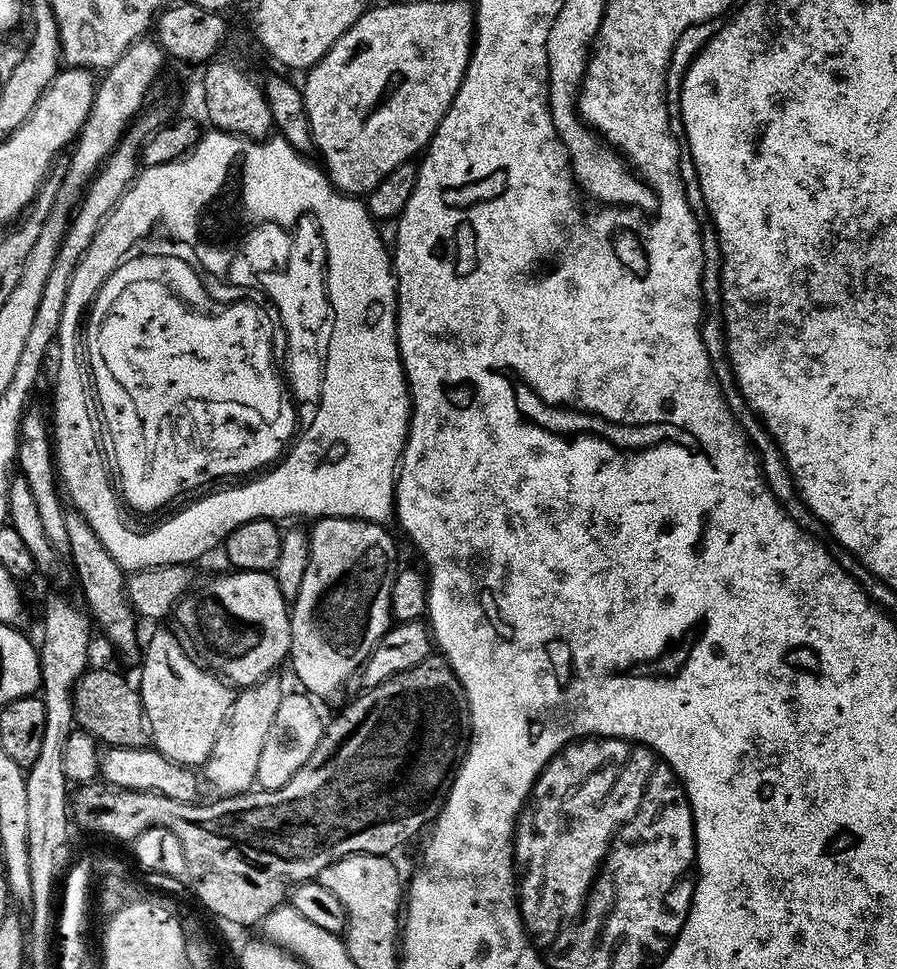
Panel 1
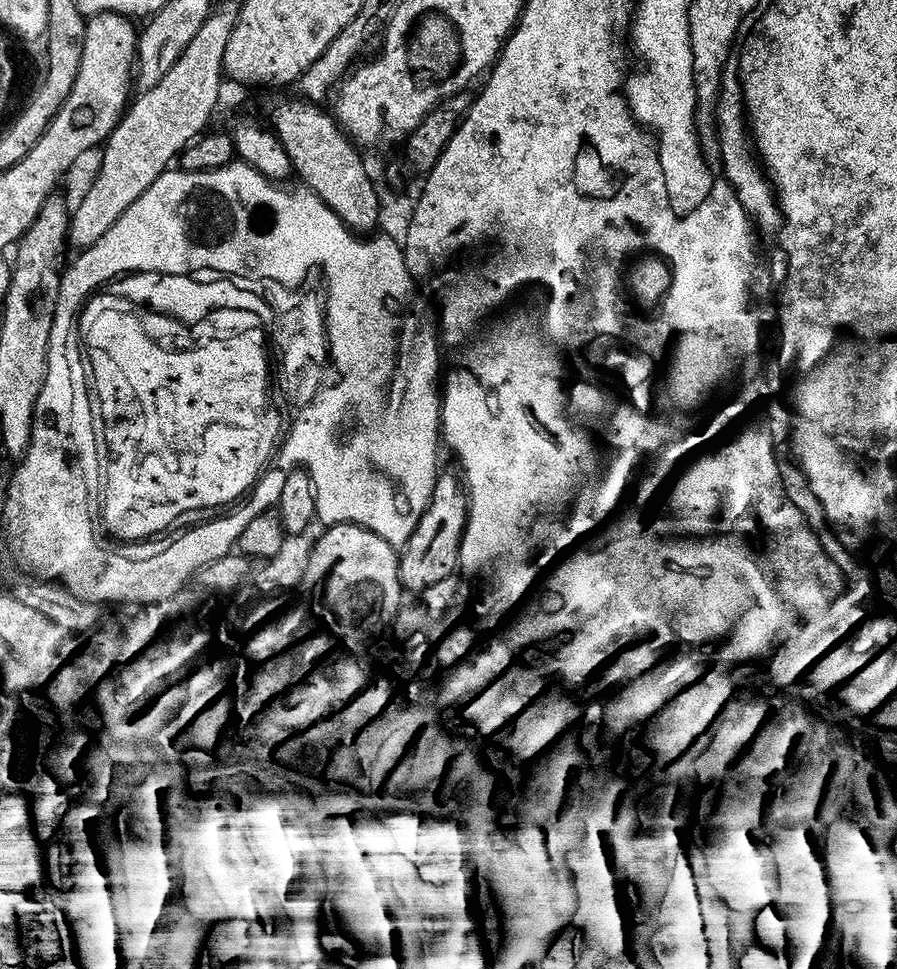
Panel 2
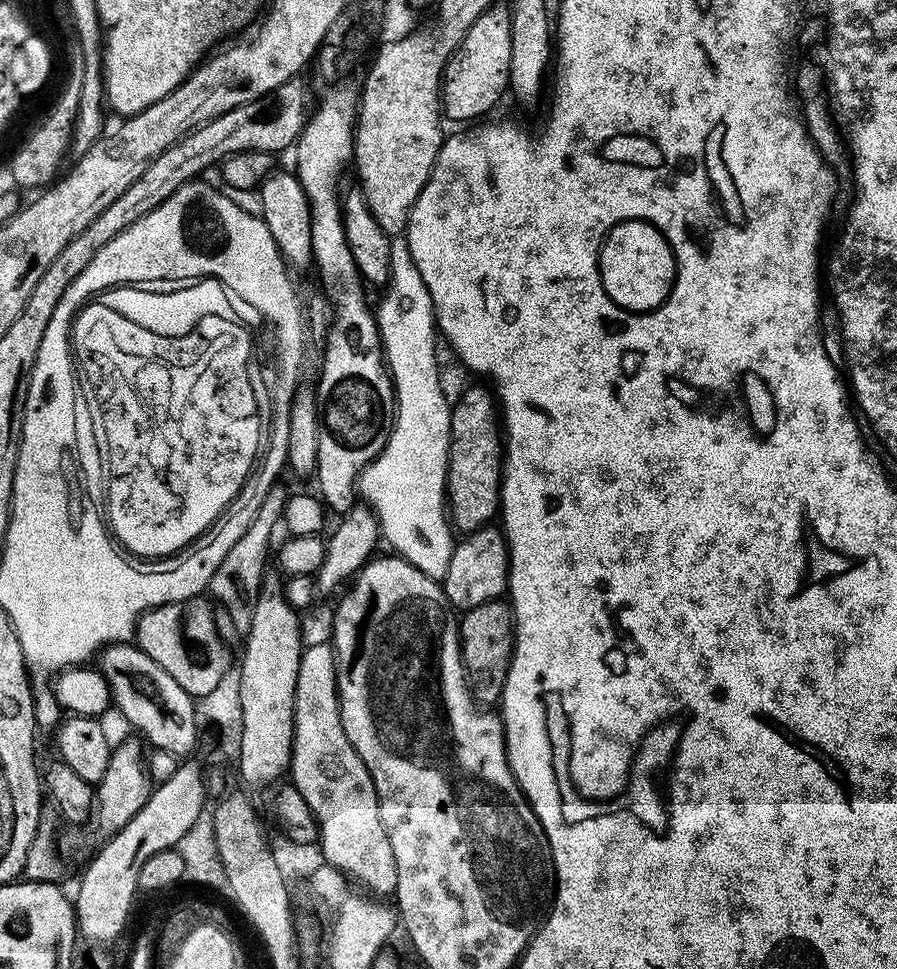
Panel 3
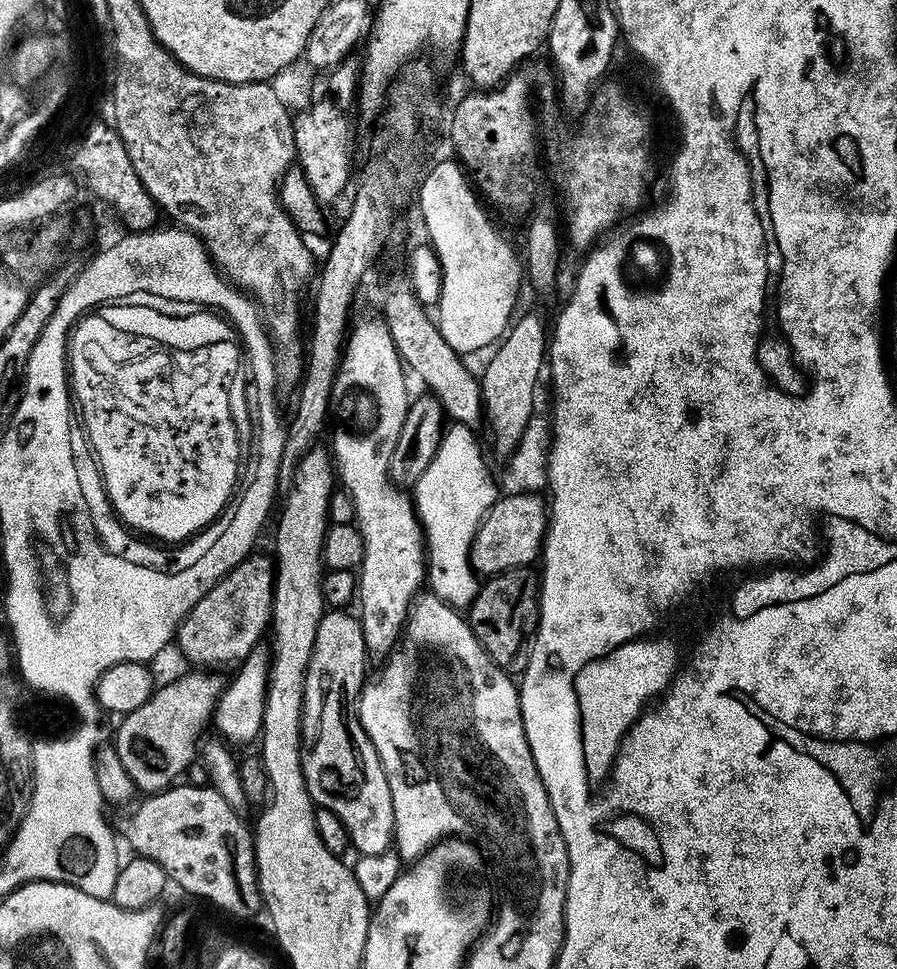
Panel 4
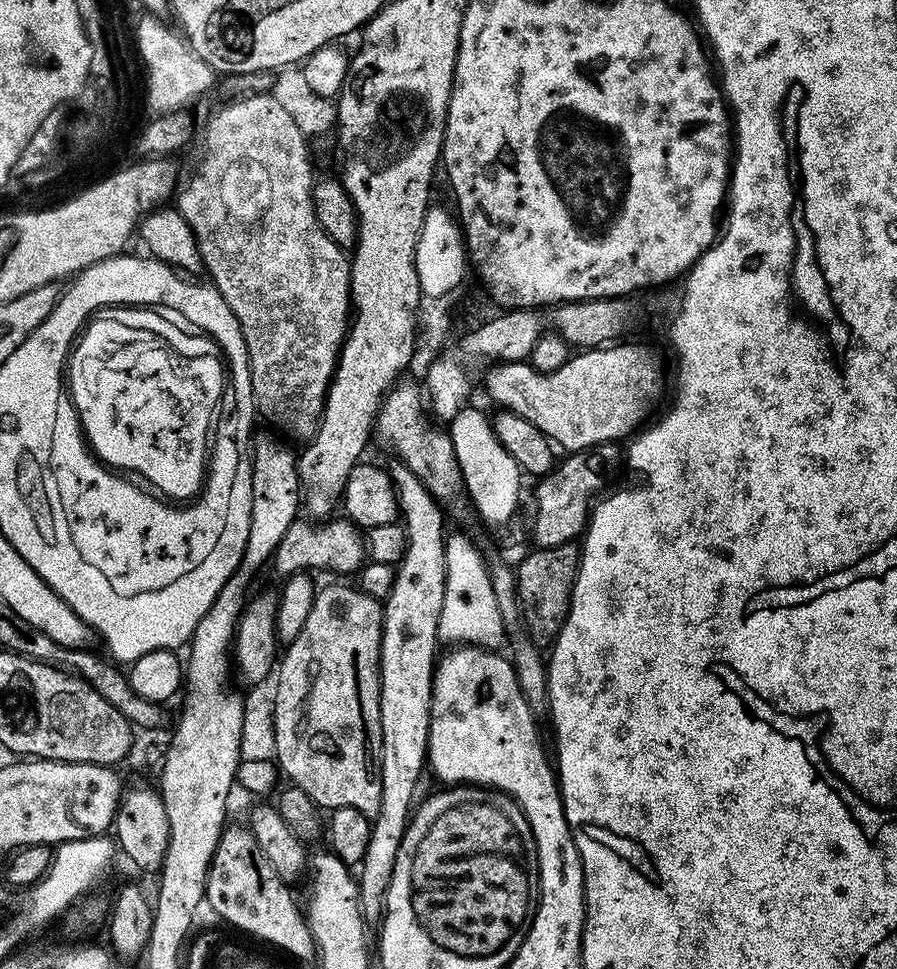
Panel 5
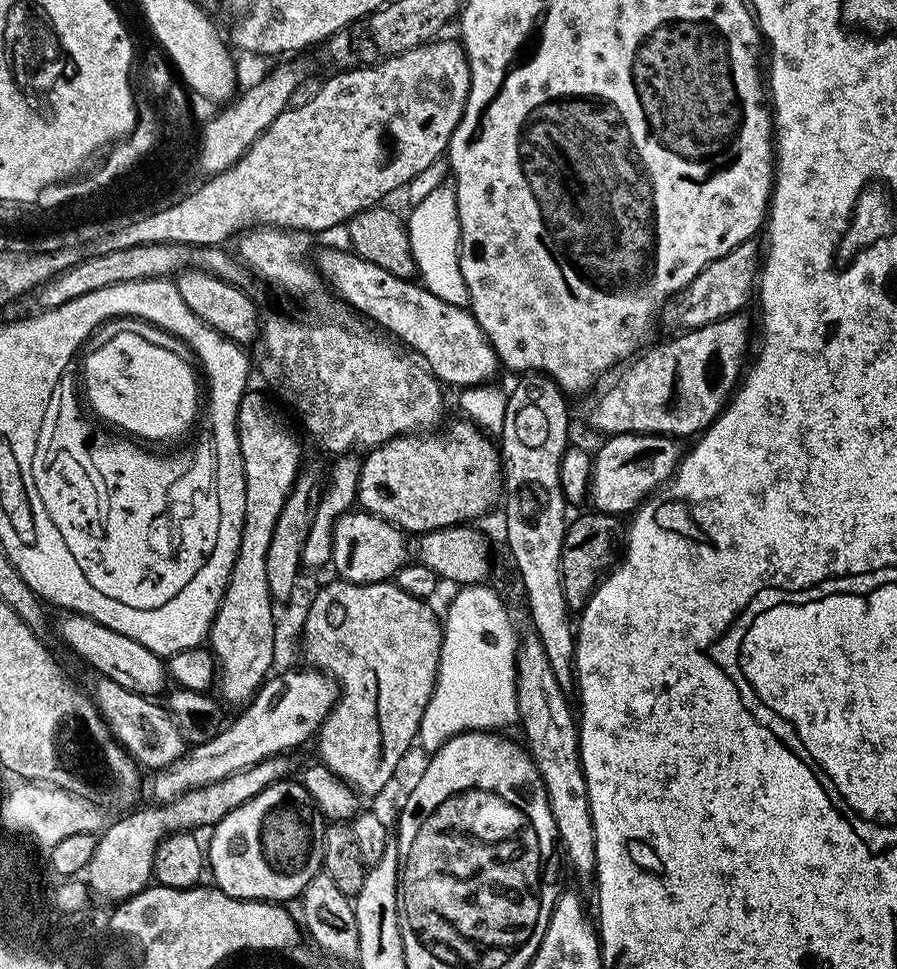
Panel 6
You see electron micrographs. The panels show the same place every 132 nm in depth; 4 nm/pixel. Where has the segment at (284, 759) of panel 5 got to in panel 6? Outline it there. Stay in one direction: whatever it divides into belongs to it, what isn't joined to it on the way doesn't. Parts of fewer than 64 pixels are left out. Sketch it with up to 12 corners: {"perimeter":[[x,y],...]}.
{"perimeter":[[337,579],[304,656],[338,685],[319,763],[373,798],[436,689],[441,617]]}

